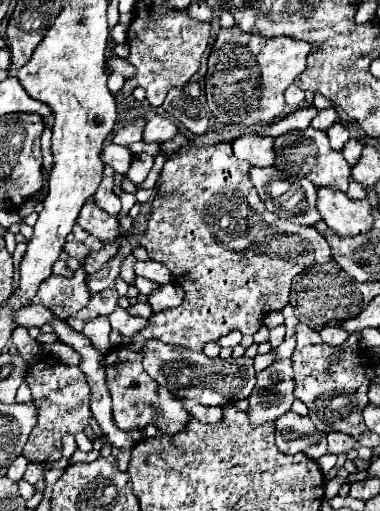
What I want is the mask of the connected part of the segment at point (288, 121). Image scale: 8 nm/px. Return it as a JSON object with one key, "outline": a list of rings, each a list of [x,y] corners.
{"outline":[[[313,105],[309,107],[303,107],[303,109],[297,109],[295,113],[283,117],[281,121],[275,121],[271,125],[259,125],[259,127],[253,127],[257,133],[261,133],[263,136],[279,137],[283,133],[289,133],[289,131],[297,131],[297,129],[307,129],[311,125],[311,119],[317,115],[317,109]]]}

